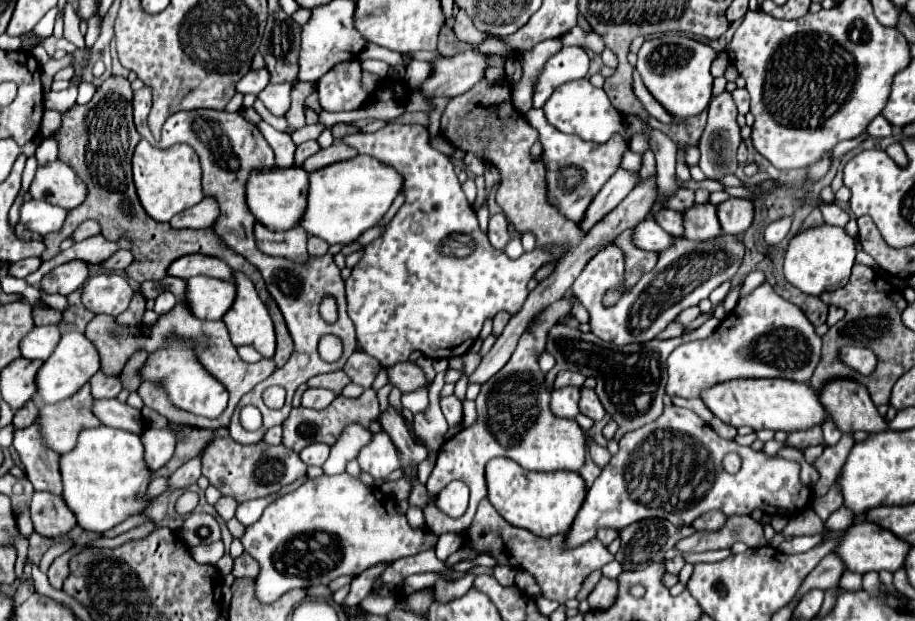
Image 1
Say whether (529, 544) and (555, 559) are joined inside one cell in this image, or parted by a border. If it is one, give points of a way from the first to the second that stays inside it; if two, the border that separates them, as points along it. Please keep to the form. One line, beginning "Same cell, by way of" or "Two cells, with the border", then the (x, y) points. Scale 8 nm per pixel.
Same cell, by way of (542, 551)

